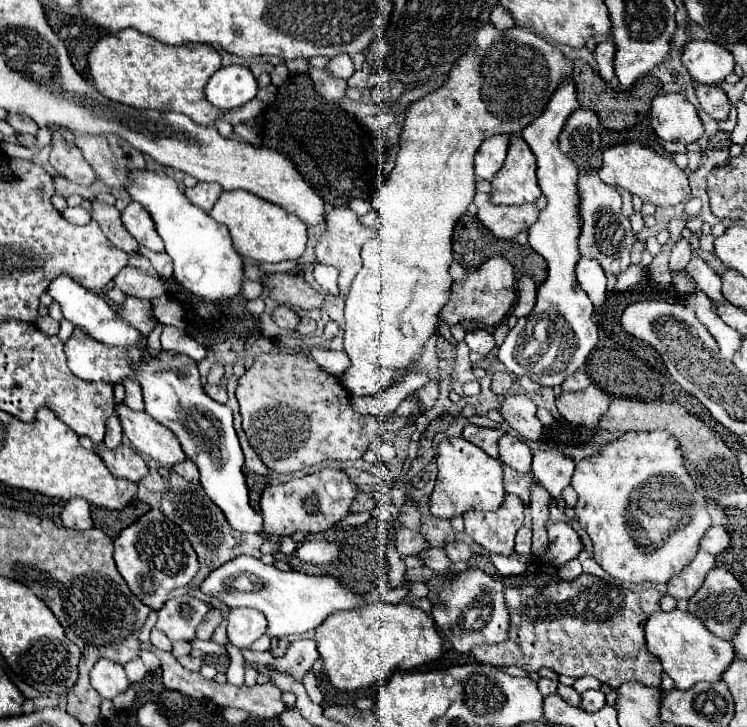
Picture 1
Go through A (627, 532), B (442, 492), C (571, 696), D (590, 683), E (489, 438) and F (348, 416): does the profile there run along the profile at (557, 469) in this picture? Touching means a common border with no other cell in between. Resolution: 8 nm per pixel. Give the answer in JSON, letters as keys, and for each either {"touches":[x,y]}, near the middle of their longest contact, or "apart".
{"A":{"touches":[573,474]},"B":"apart","C":"apart","D":"apart","E":"apart","F":"apart"}

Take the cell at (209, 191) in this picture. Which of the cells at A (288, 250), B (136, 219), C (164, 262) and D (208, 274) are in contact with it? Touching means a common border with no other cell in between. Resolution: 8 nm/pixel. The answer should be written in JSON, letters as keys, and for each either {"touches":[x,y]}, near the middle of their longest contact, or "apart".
{"A":{"touches":[216,201]},"B":"apart","C":"apart","D":{"touches":[195,204]}}

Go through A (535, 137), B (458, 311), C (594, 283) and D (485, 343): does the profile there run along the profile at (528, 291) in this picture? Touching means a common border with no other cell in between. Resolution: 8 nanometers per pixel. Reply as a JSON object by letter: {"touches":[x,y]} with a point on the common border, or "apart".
{"A":{"touches":[533,306]},"B":{"touches":[516,294]},"C":"apart","D":"apart"}

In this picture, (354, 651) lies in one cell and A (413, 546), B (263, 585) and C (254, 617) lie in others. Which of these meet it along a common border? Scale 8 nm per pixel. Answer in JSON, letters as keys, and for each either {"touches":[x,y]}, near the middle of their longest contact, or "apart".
{"A":"apart","B":{"touches":[338,611]},"C":"apart"}

